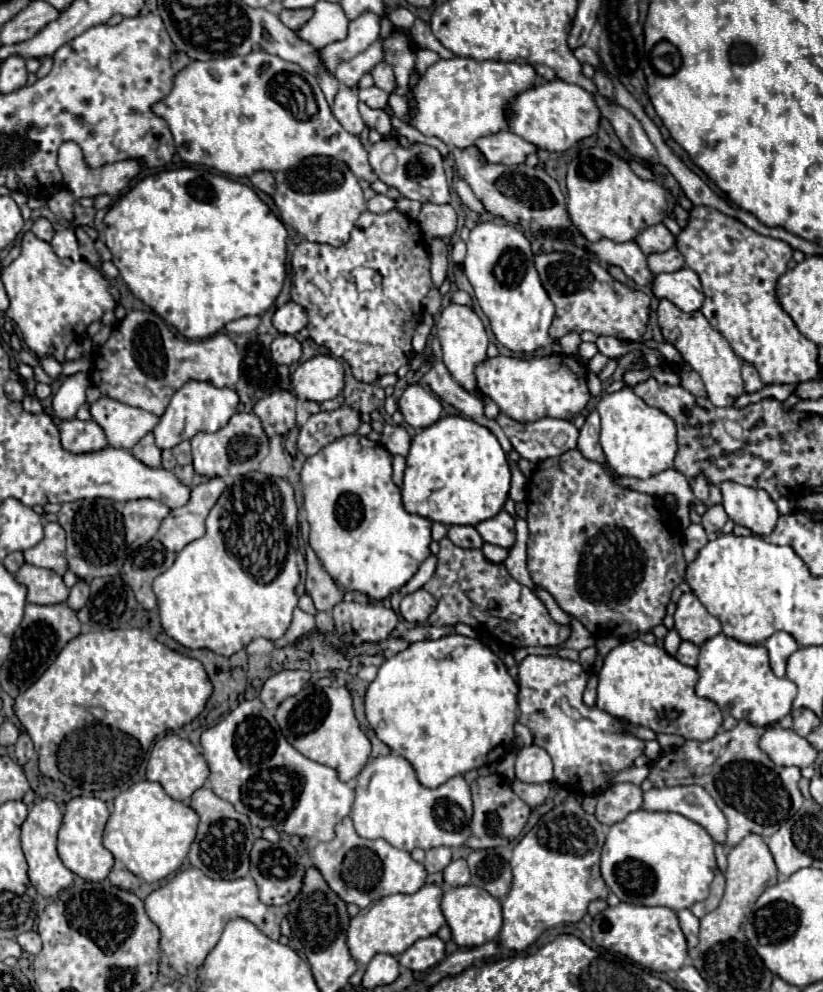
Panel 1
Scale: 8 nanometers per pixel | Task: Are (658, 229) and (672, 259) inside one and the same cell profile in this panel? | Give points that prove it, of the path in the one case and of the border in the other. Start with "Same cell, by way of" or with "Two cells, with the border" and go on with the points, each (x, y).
Two cells, with the border (648, 257), (656, 253), (667, 252), (667, 250), (676, 247)

